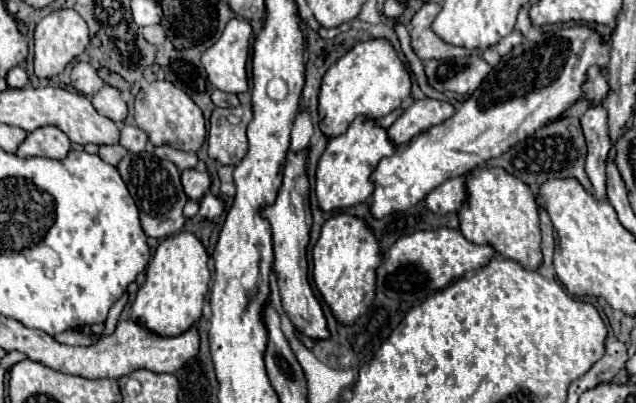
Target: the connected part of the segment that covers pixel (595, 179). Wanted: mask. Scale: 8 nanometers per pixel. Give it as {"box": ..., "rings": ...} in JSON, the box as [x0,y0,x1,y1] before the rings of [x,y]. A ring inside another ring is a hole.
{"box":[581,104,611,198],"rings":[[[593,104],[581,116],[581,128],[587,142],[587,164],[585,172],[599,198],[605,198],[605,162],[611,148],[607,136],[607,112],[603,104]]]}

